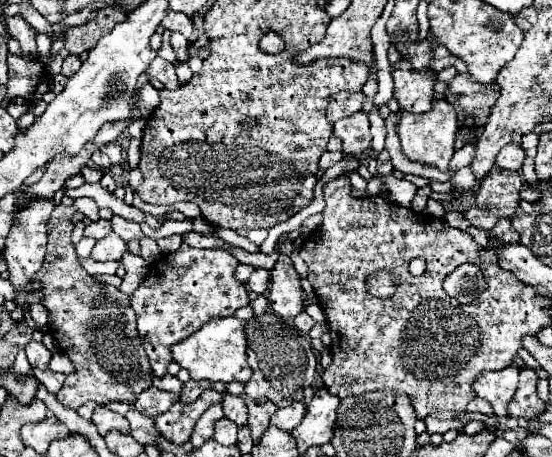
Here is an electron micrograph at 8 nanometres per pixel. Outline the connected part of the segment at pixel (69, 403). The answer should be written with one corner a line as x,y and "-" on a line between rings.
63,203
57,205
47,221
47,255
43,261
43,266
33,277
33,283
37,283
35,289
28,289
26,303
41,303
47,307
49,315
49,333
57,339
59,347
63,353
71,359
71,363
77,367
73,375
67,375
67,381
63,389
57,393
59,403
63,403
69,409
77,409
87,401
95,403
109,403
109,401
127,401
133,403
137,395
147,389
153,381
153,371
147,361
147,353
143,349
143,341
139,339
137,333
137,323
135,323
135,313
129,305
129,297
123,295
117,287
111,285
99,285
91,279
91,275
81,269
77,261
75,247
71,243
71,215
75,213
73,207
65,207

